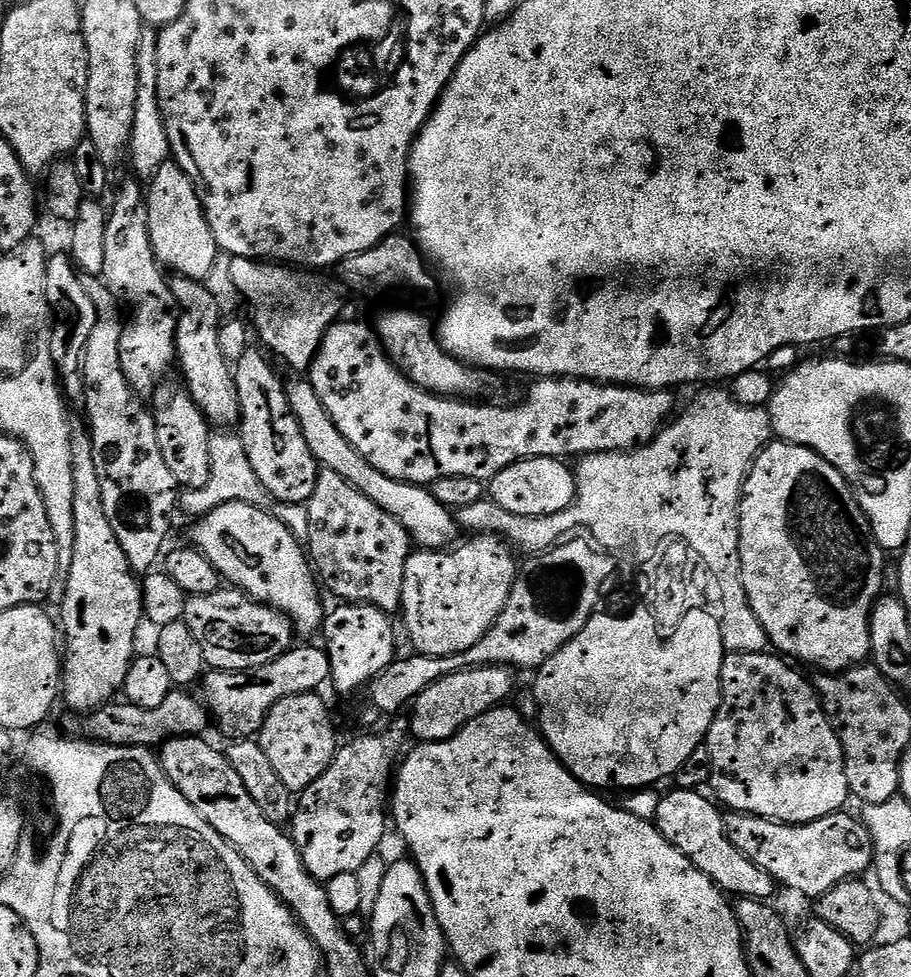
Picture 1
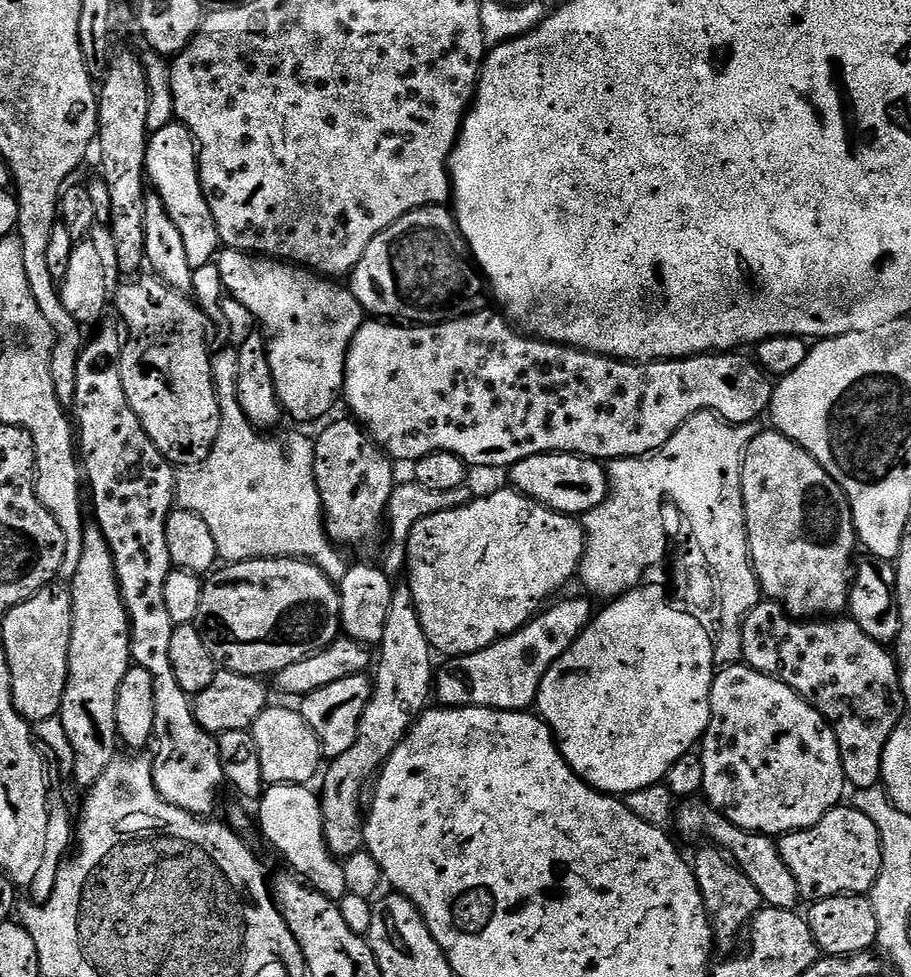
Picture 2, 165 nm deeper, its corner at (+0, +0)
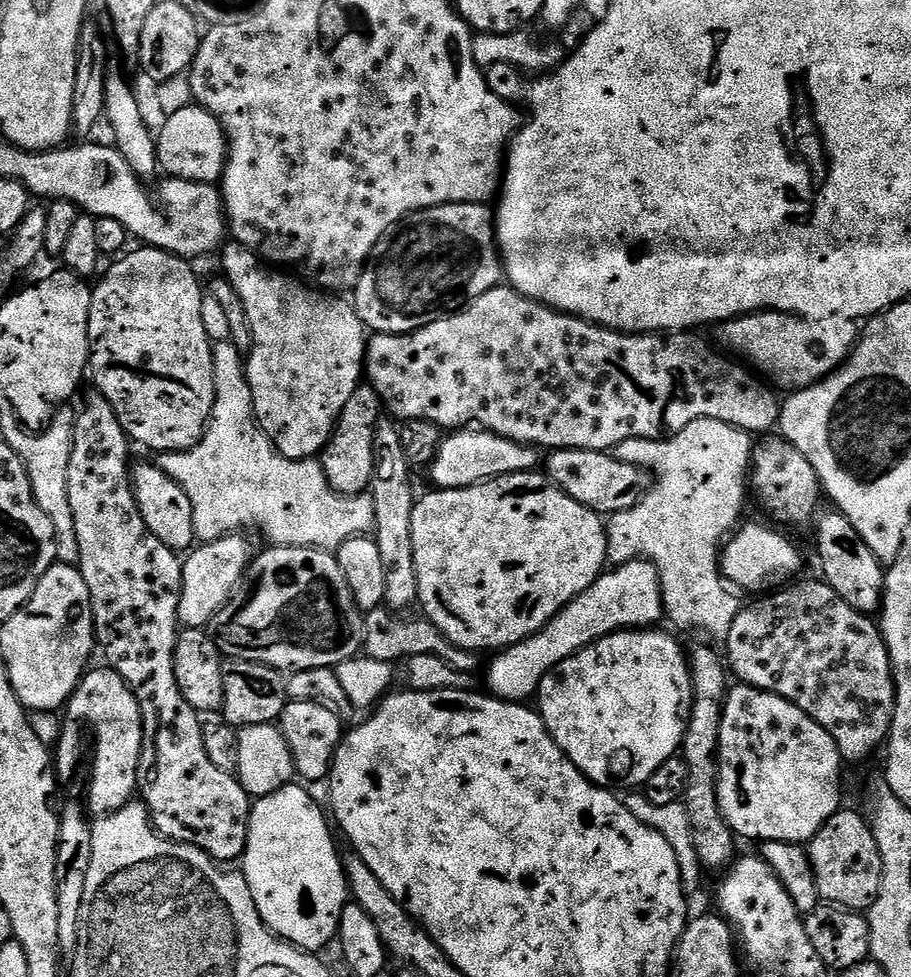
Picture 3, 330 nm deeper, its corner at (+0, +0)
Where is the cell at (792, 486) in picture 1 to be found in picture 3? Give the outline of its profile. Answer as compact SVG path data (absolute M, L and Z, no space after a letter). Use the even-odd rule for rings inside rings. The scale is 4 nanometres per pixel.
M764 440L755 445L752 450L750 465L750 488L756 491L756 500L764 507L769 521L780 524L808 524L813 523L817 515L816 507L822 501L820 479L806 462L806 458L789 440ZM816 512L816 513L815 513ZM813 515L813 516L812 516ZM772 519L772 520L771 520ZM780 523L780 524L779 524Z

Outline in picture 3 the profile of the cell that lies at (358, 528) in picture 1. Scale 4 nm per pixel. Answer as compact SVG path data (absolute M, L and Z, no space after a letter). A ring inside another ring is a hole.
M362 382L350 394L346 406L342 406L342 414L336 420L336 428L328 445L320 453L318 459L324 468L328 485L343 496L359 496L367 493L374 478L374 434L376 421L382 416L380 395L372 389L371 384Z

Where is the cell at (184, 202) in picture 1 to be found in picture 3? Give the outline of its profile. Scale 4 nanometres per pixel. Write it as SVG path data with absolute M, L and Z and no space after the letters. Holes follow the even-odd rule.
M189 106L170 114L163 121L156 136L158 162L163 175L177 180L193 180L199 184L216 184L223 181L228 161L228 140L214 114L199 106Z

